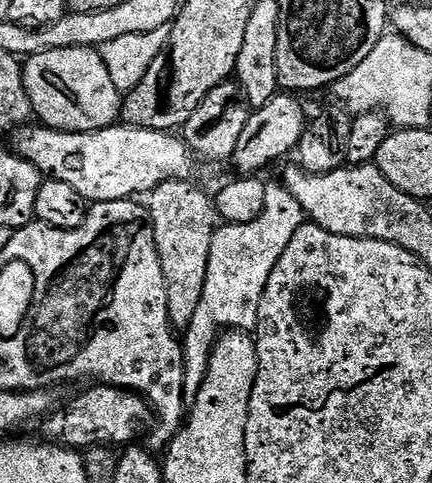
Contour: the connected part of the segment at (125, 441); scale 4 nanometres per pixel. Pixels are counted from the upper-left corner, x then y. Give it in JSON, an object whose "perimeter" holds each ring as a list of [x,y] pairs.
{"perimeter":[[[96,383],[95,388],[75,396],[64,408],[56,407],[42,417],[43,432],[48,441],[76,450],[86,450],[97,444],[131,446],[138,436],[146,437],[156,427],[157,417],[151,403],[130,388]]]}

